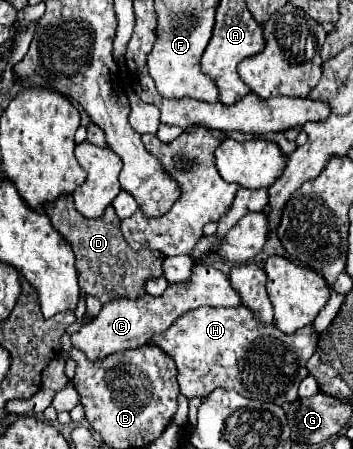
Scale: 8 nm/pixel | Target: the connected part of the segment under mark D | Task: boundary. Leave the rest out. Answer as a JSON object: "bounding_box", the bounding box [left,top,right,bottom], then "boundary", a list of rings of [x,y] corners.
{"bounding_box":[43,194,195,304],"boundary":[[[65,194],[53,200],[51,204],[45,204],[43,210],[47,210],[47,216],[53,222],[53,228],[65,236],[65,240],[71,242],[73,252],[77,256],[77,270],[79,270],[79,284],[83,294],[91,294],[101,300],[101,304],[107,304],[109,300],[137,300],[145,294],[145,282],[153,278],[163,276],[163,262],[165,262],[165,278],[169,284],[183,284],[193,272],[195,260],[191,256],[173,256],[167,258],[153,250],[141,250],[133,252],[129,244],[125,242],[121,230],[119,230],[119,216],[115,214],[113,206],[107,206],[103,216],[89,220],[81,216],[73,206],[73,196]]]}

